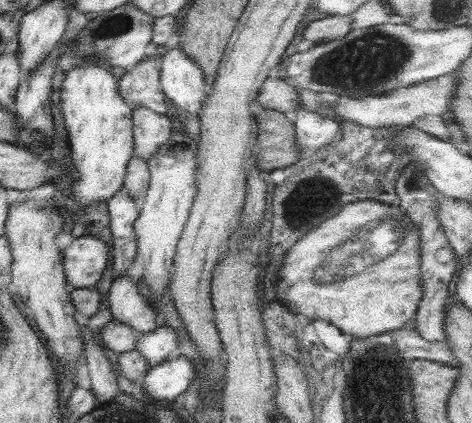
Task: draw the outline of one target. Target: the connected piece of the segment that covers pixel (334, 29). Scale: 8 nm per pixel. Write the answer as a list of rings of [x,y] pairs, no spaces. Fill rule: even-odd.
[[[330,16],[320,20],[313,20],[302,33],[303,40],[309,40],[315,44],[325,41],[340,39],[353,29],[349,16]]]

